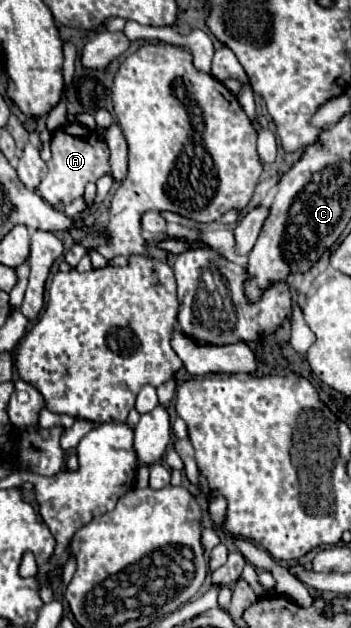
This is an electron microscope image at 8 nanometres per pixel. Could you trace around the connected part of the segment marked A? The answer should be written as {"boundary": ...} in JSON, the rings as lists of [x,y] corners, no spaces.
{"boundary":[[[69,123],[61,129],[57,129],[51,137],[51,161],[47,163],[47,177],[43,179],[43,183],[39,185],[39,195],[55,205],[61,203],[69,203],[77,197],[83,195],[85,185],[89,181],[97,181],[101,175],[109,173],[109,151],[107,145],[97,137],[95,131],[79,125],[79,123]]]}

